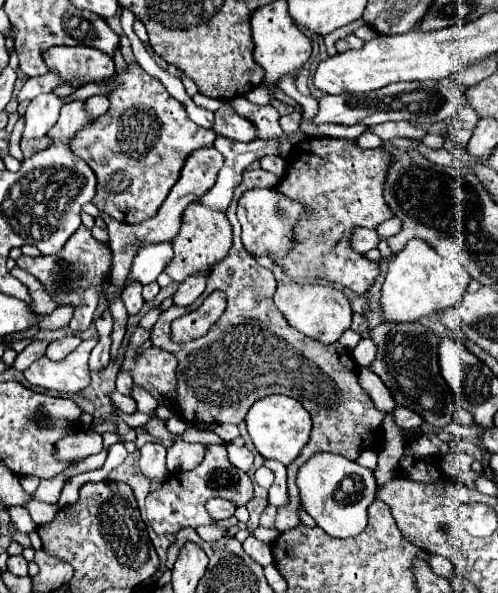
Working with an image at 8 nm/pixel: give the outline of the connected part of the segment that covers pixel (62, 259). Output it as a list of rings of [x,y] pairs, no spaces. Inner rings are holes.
[[[80,226],[74,236],[66,242],[66,248],[62,252],[56,252],[54,256],[20,256],[16,260],[16,266],[30,272],[34,278],[42,282],[46,292],[50,292],[50,298],[58,306],[72,306],[74,316],[70,320],[70,328],[74,332],[82,332],[90,326],[94,310],[98,306],[98,300],[104,292],[104,280],[112,266],[112,250],[108,244],[98,242],[88,228]]]

